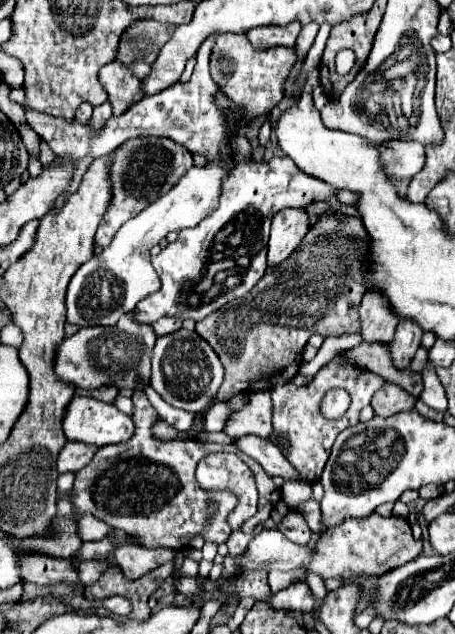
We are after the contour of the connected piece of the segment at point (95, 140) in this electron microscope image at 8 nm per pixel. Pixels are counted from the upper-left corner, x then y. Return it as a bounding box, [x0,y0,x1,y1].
[25,33,253,173]

